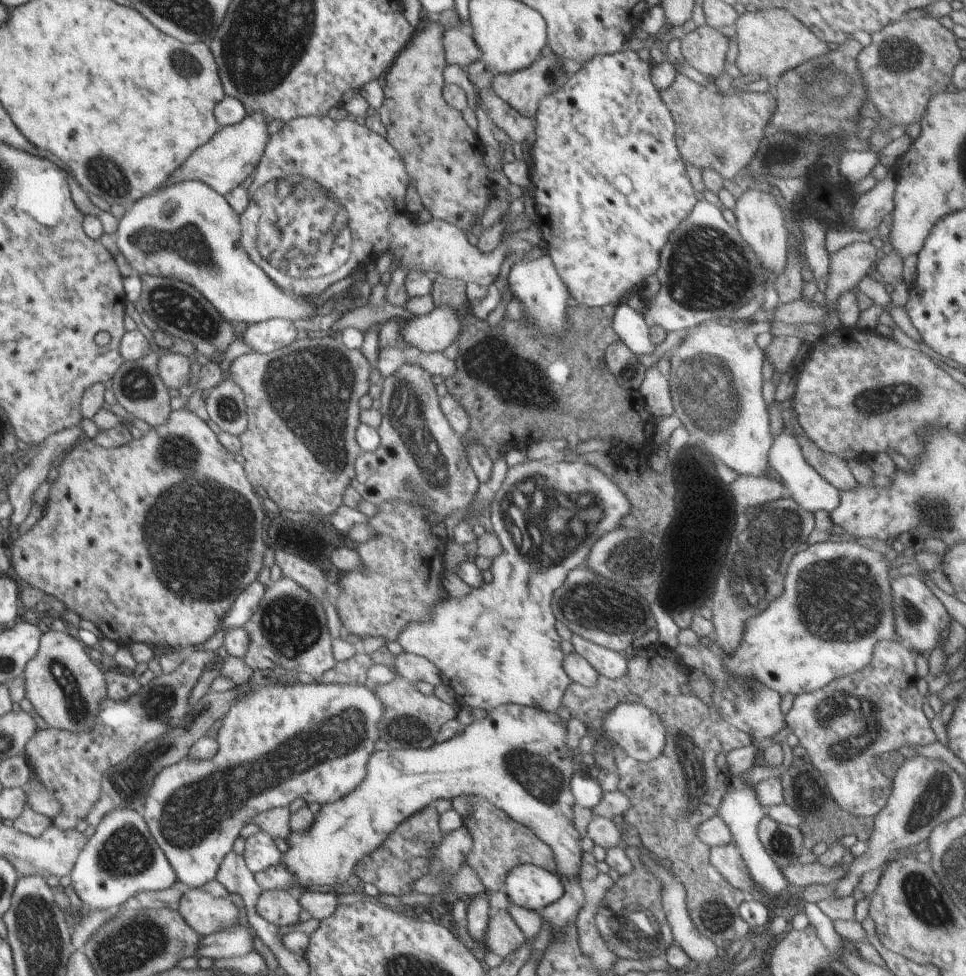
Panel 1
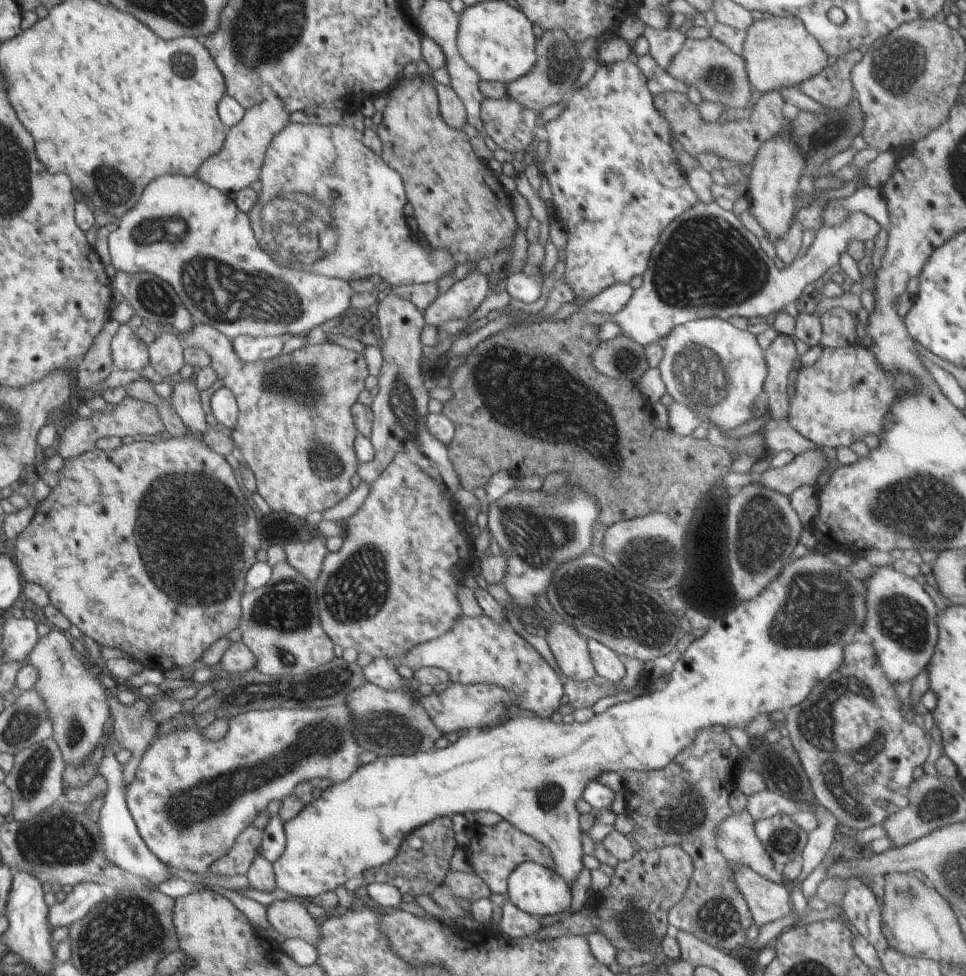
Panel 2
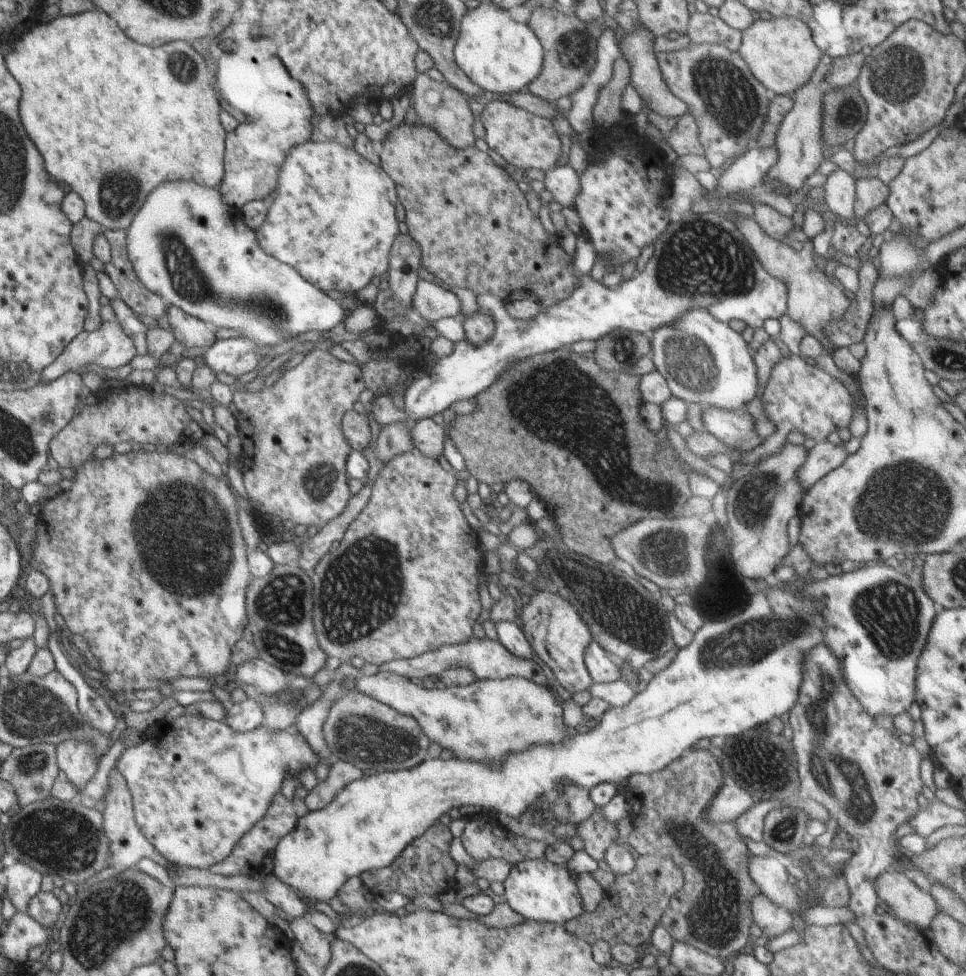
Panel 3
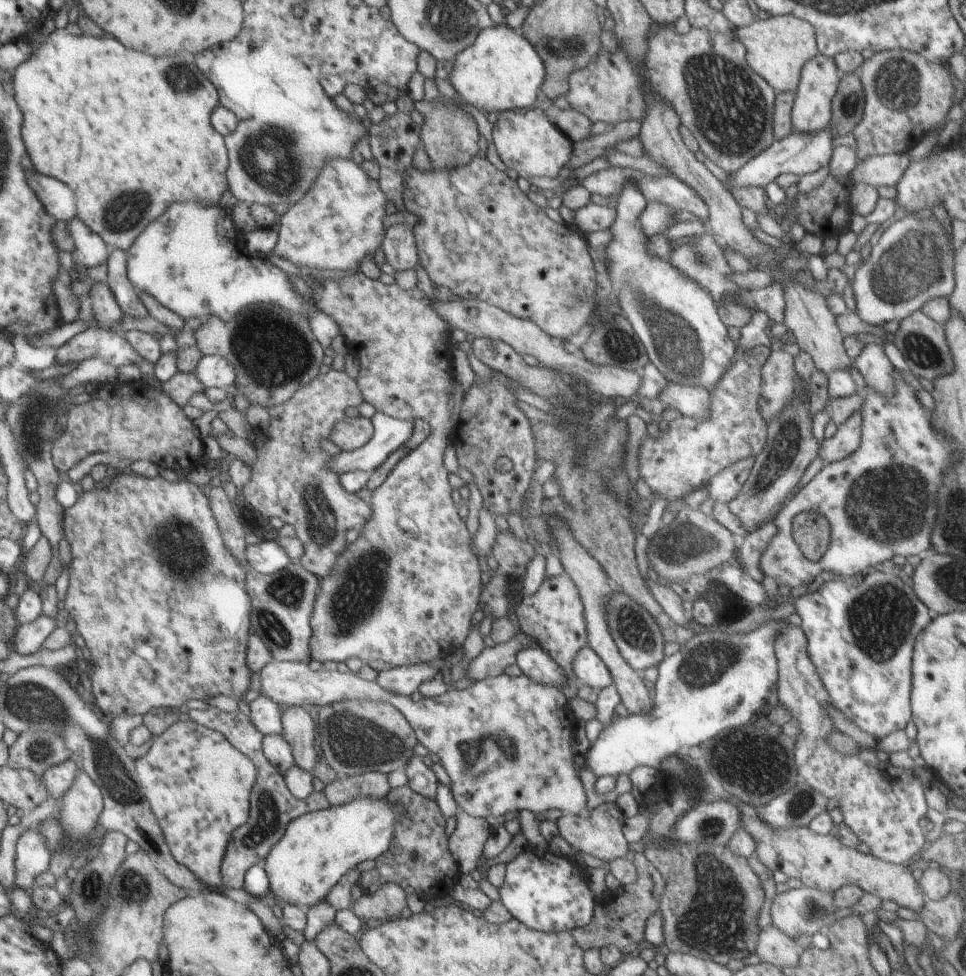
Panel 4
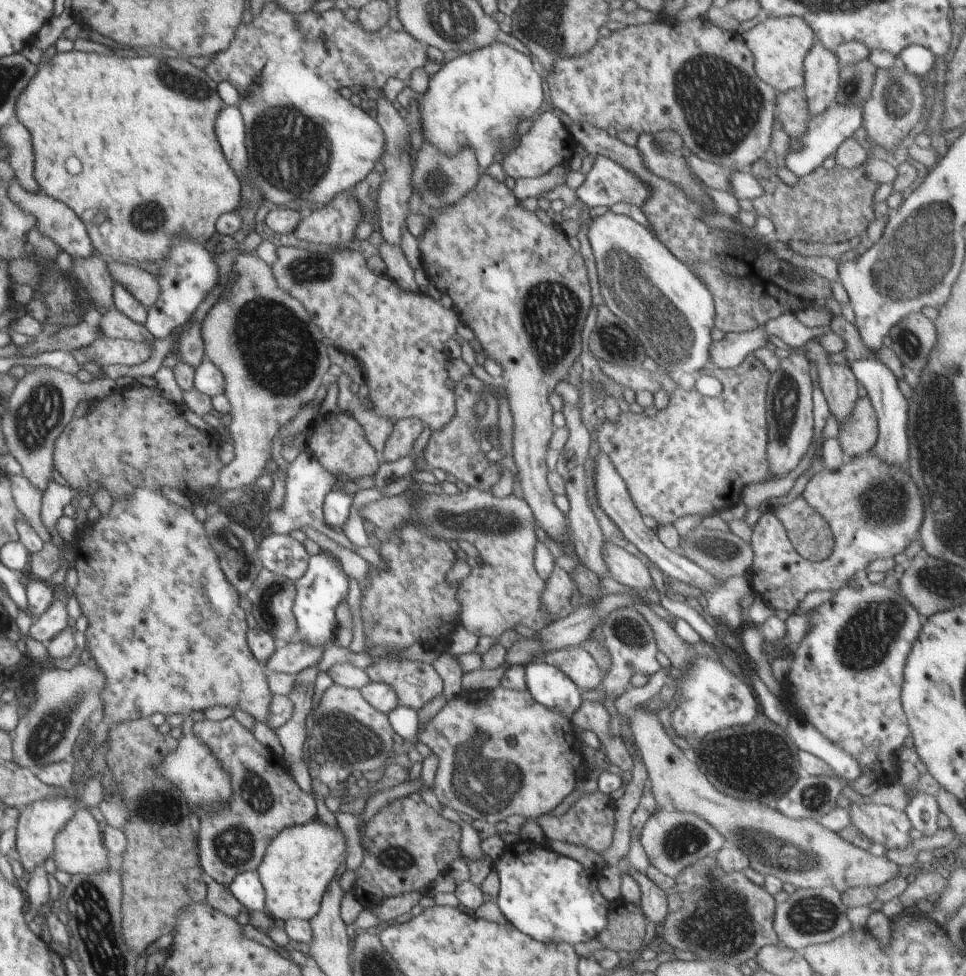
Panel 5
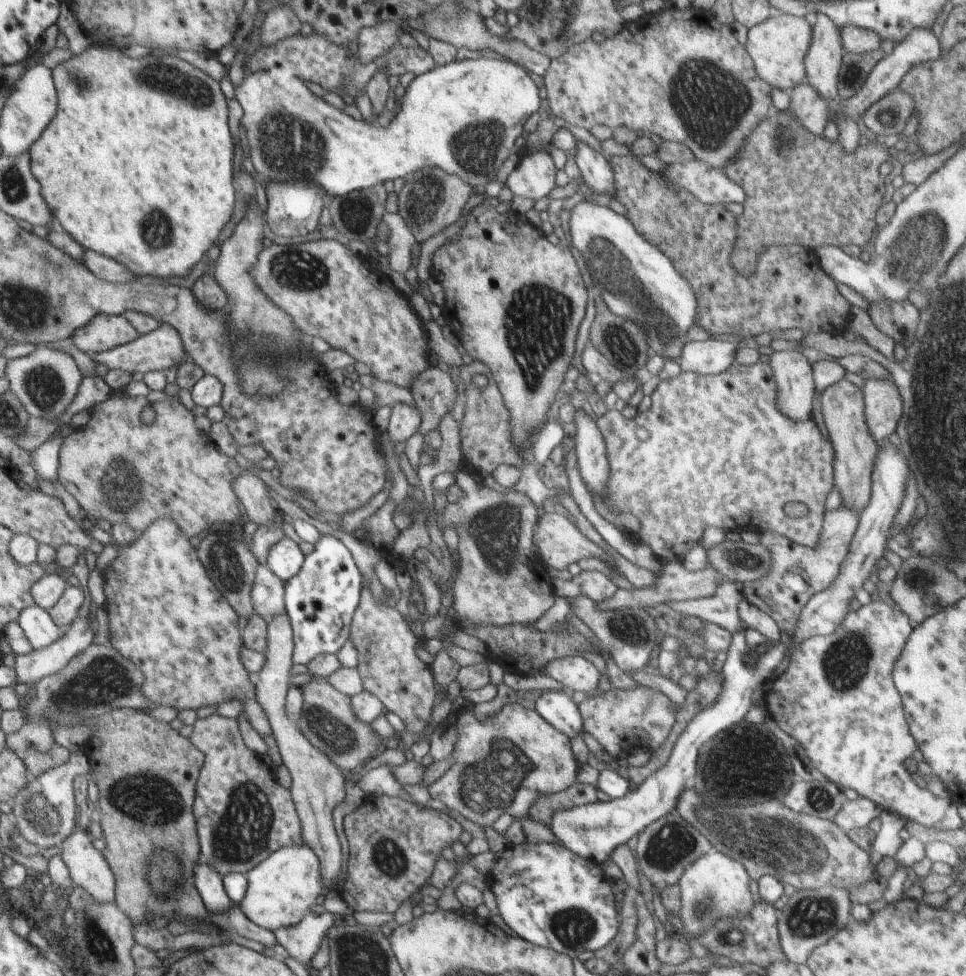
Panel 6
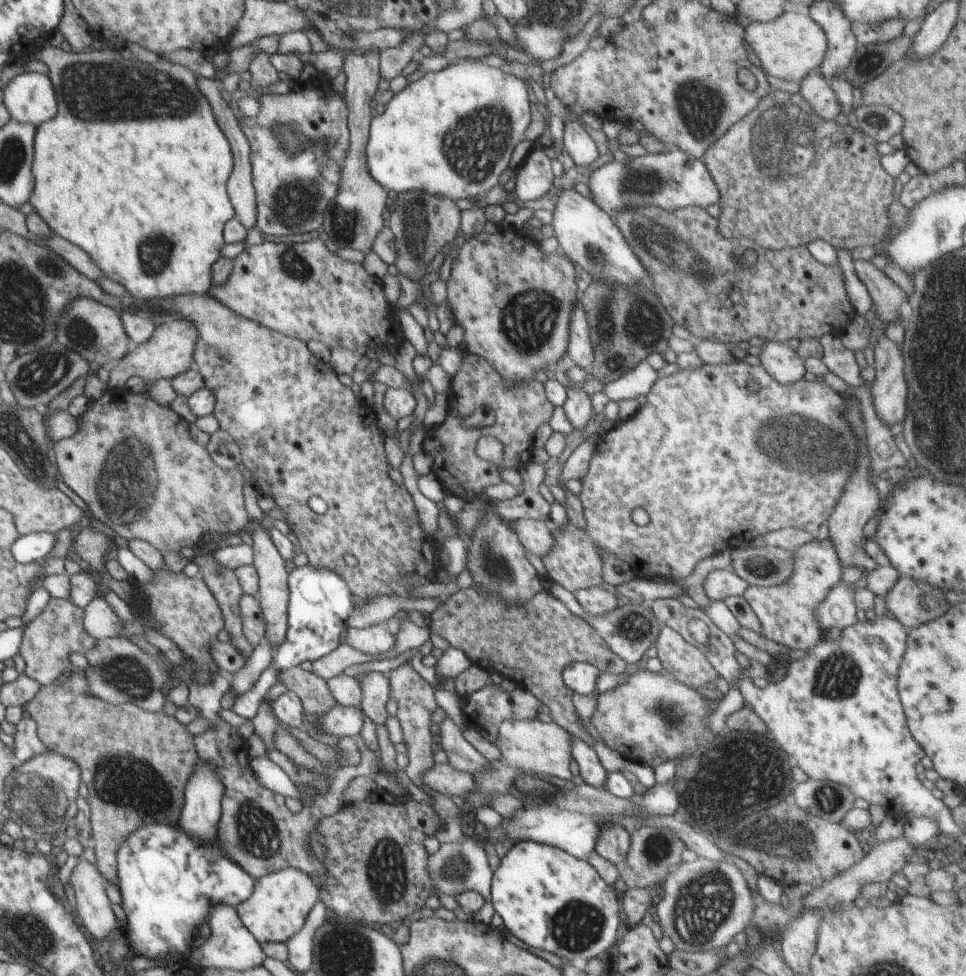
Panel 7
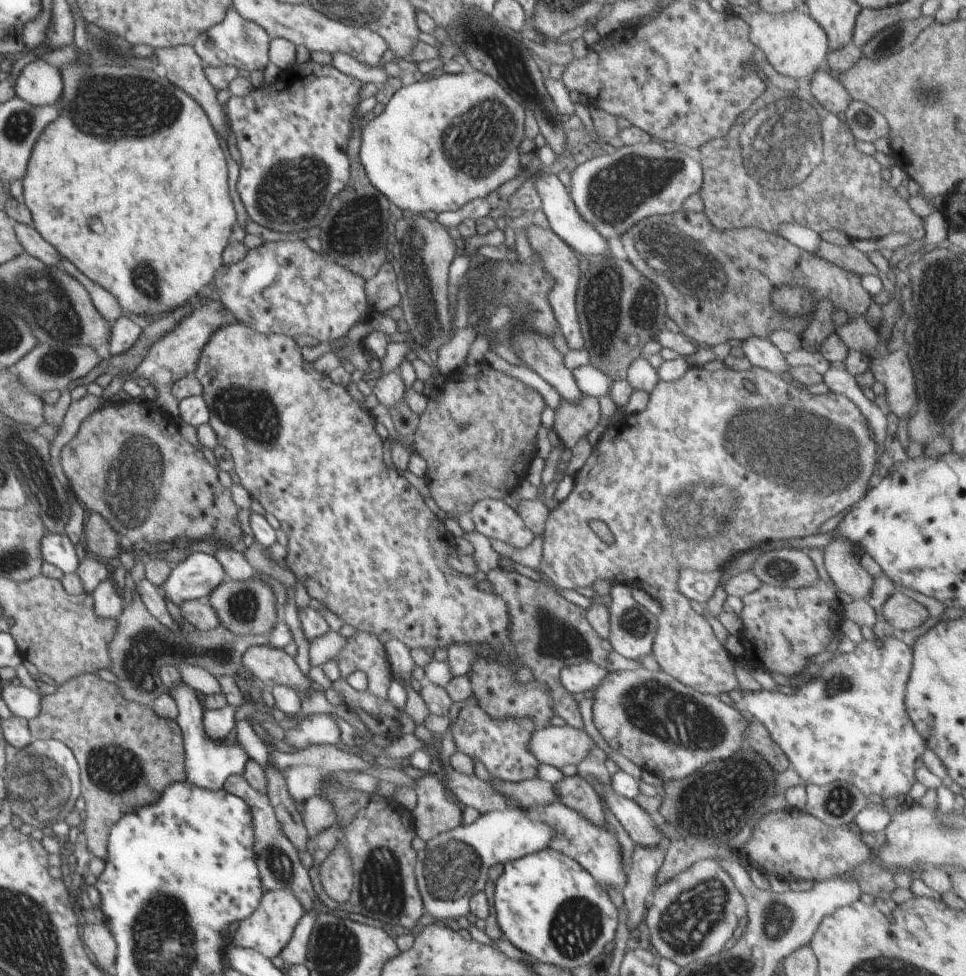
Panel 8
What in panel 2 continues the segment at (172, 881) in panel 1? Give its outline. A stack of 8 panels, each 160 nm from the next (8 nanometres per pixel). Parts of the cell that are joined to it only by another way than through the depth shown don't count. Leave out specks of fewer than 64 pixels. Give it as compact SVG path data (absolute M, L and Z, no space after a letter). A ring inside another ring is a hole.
M109 712L108 718L104 723L103 753L99 763L97 764L97 772L106 779L107 791L105 792L105 802L99 810L99 824L102 836L103 847L106 849L106 858L112 861L112 864L120 868L155 882L163 882L169 878L174 879L170 868L168 868L147 846L142 840L138 832L133 815L129 813L125 801L125 790L123 788L123 774L120 770L120 763L116 760L115 754L117 748L111 741L114 717ZM78 883L73 886L62 903L50 907L47 922L54 928L69 926L83 919L98 902L102 902L111 889L94 883Z

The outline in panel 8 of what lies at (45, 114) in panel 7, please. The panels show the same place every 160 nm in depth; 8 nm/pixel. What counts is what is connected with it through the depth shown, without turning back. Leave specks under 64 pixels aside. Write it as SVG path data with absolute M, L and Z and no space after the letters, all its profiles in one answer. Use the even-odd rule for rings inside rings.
M42 59L27 64L15 82L15 94L34 106L54 104L63 93L61 69Z

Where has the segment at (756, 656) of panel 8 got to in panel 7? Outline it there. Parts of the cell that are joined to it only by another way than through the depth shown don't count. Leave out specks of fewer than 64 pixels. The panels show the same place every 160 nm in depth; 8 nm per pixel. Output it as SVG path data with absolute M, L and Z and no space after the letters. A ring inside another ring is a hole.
M829 538L820 543L812 540L792 554L795 558L793 574L784 584L776 585L776 588L748 588L744 591L743 597L760 621L763 633L760 635L783 644L786 648L809 650L818 641L825 639L815 610L840 582L843 568Z

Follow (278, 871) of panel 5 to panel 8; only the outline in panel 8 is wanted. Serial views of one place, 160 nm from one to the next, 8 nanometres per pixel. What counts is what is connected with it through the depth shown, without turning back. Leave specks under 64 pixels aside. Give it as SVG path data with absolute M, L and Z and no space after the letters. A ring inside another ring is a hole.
M289 888L265 891L258 908L248 918L239 922L238 930L233 936L233 946L257 950L266 958L274 958L274 956L280 955L290 942L294 929L304 913L303 906Z

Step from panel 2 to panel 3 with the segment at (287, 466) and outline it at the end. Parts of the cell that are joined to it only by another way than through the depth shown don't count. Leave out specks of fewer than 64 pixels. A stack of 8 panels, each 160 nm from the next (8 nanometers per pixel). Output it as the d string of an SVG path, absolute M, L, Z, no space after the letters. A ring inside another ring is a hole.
M169 306L167 308L166 320L172 334L185 348L211 347L215 341L215 334L202 319L194 318L193 315L186 314L186 311L178 307ZM312 348L300 364L254 396L241 394L245 386L234 389L231 410L242 438L238 458L243 468L241 473L249 497L249 510L273 514L282 520L307 527L315 524L319 529L346 510L352 494L347 483L345 464L352 448L344 438L342 419L348 411L353 410L365 388L358 365L342 362L328 351Z

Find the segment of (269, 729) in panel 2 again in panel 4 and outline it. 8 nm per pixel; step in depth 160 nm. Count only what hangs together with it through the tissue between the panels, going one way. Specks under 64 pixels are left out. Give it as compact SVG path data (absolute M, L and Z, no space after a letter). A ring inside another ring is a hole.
M177 720L162 734L155 736L151 748L135 761L138 782L145 790L165 834L165 841L173 857L189 867L194 876L210 889L222 889L221 862L233 830L242 826L250 816L250 794L258 778L252 760L236 750L218 731L196 724L192 720Z

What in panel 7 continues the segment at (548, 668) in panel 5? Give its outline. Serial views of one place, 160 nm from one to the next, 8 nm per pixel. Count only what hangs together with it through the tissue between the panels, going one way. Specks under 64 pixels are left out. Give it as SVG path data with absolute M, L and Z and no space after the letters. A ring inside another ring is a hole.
M573 738L573 758L578 764L579 774L587 785L595 789L605 790L607 770L601 765L598 755L583 740Z

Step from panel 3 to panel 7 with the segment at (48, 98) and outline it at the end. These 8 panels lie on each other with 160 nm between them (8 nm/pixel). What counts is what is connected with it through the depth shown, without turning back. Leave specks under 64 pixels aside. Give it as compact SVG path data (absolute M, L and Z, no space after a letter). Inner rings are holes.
M46 44L39 49L36 56L49 68L58 106L54 118L39 124L35 132L32 165L35 185L29 196L29 202L34 206L35 213L47 224L52 234L79 246L88 254L104 277L122 285L127 290L128 296L134 299L154 301L170 299L178 295L206 294L213 284L211 281L213 264L219 259L220 250L225 245L222 231L226 222L236 217L226 192L226 182L233 169L233 154L226 135L216 122L209 100L198 88L194 71L163 59L156 60L152 64L138 62L138 59L125 59L118 50L92 52L86 49L80 53L72 53Z

